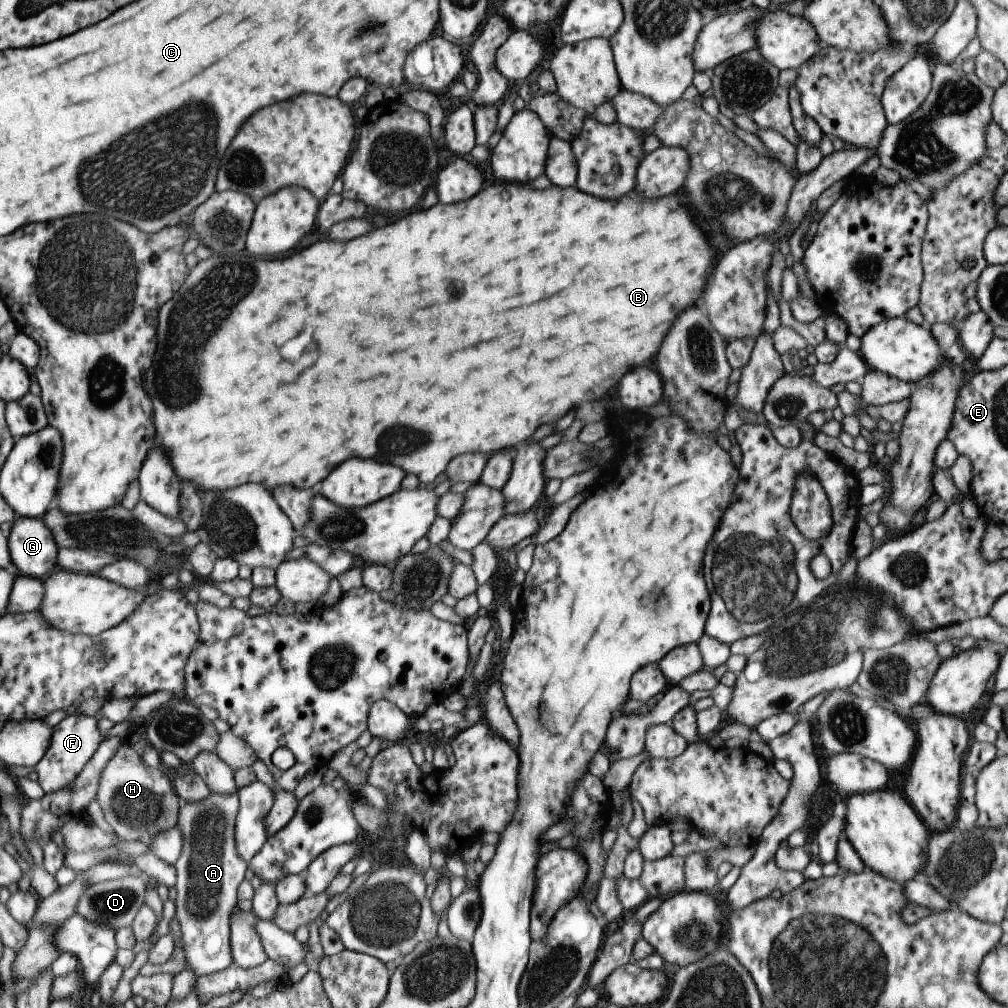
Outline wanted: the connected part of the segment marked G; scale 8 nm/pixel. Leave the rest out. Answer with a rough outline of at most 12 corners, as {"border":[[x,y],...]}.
{"border":[[16,517],[8,548],[22,575],[44,580],[58,549],[43,518]]}

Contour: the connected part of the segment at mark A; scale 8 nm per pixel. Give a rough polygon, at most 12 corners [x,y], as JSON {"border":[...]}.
{"border":[[237,792],[183,802],[175,912],[196,979],[233,964]]}

